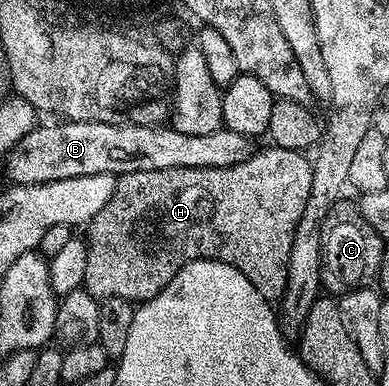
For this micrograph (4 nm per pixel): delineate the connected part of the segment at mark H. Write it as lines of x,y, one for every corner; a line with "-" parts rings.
267,147
256,150
248,161
240,162
234,166
224,166
221,169
138,170
121,175
116,181
116,189
110,202
106,202
106,206
102,206
102,210
98,210
98,214
94,214
94,218
89,220
86,225
88,257
86,258
86,274
82,285
84,289
98,301
117,296
133,302
143,302
158,295
168,285
170,278
174,278
174,274
178,274
178,270
182,270
182,266
195,260
221,260
242,270
242,274
246,274
246,278
250,278
254,290
258,290
258,294
262,294
262,298
266,298
269,302
279,301
283,297
284,291
288,289
290,248
294,246
294,234
298,230
302,210
306,210
306,200
310,198
312,160
309,157
304,157
307,155
303,151
295,152
289,148

